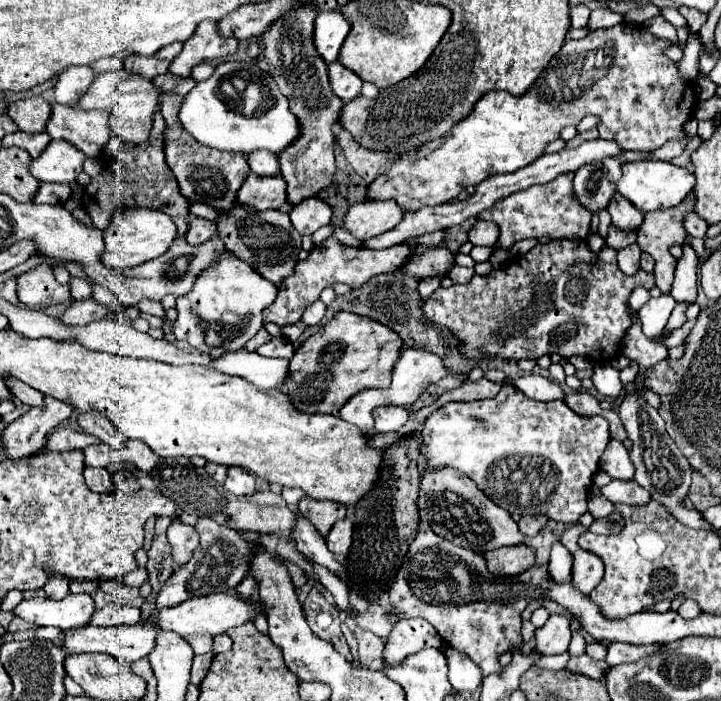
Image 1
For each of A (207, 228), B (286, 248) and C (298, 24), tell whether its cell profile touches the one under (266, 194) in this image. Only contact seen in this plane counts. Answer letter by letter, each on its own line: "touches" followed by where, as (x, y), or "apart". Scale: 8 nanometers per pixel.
A: apart
B: touches (255, 208)
C: touches (286, 186)

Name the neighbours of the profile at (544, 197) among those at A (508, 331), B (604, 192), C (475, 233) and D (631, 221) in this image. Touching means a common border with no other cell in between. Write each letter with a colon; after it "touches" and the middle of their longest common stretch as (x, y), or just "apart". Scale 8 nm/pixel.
A: touches (568, 240)
B: touches (577, 200)
C: touches (497, 227)
D: apart

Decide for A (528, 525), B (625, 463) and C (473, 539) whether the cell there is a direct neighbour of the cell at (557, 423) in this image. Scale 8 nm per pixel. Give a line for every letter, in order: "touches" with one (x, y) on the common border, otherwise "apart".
A: touches (538, 513)
B: touches (603, 454)
C: touches (473, 481)

